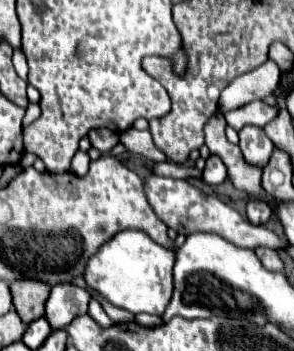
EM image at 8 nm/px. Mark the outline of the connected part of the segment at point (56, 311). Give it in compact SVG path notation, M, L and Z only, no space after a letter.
M75 284L55 286L55 290L51 290L49 300L45 304L45 318L51 330L65 330L75 316L87 312L87 302L89 302L89 294L83 288Z

